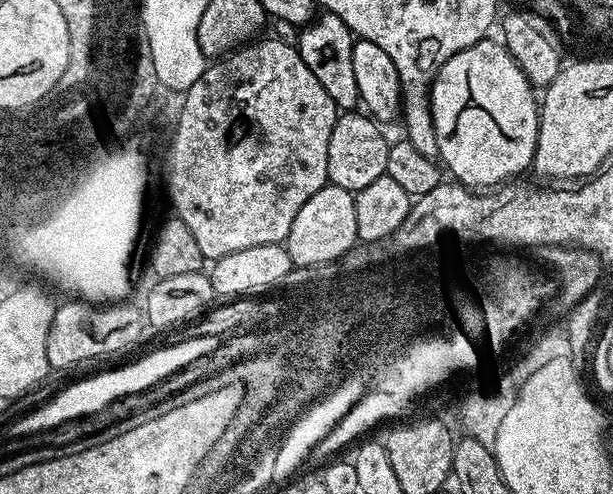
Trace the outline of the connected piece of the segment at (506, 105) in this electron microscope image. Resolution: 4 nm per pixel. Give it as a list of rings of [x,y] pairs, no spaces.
[[[486,38],[452,56],[437,71],[431,85],[433,125],[439,138],[440,159],[445,160],[444,167],[449,167],[458,181],[473,190],[489,190],[517,178],[524,168],[532,165],[537,149],[539,100],[535,89],[504,43],[494,40]]]

